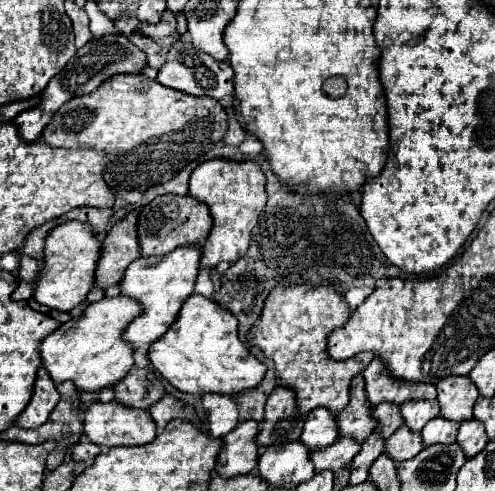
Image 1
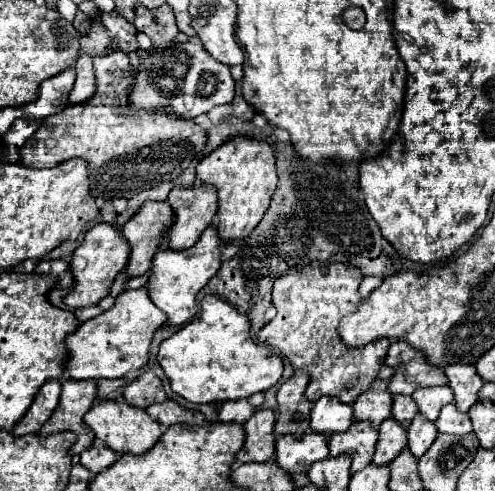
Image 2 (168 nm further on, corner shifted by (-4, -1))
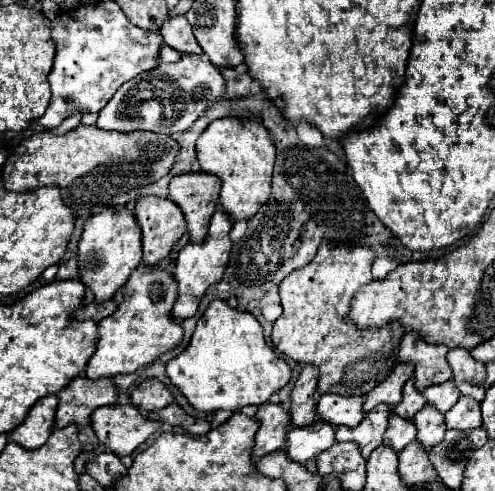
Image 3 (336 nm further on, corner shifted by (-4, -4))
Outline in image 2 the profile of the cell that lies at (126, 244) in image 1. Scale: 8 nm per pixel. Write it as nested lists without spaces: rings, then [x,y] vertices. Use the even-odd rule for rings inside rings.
[[[145,202],[139,212],[125,222],[123,236],[131,244],[127,274],[141,276],[151,268],[165,234],[173,226],[173,208],[167,202]]]

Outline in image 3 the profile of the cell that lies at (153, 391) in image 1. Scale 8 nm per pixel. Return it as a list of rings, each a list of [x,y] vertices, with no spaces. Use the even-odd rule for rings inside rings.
[[[145,379],[131,391],[131,403],[141,411],[159,411],[173,403],[173,395],[157,379]]]

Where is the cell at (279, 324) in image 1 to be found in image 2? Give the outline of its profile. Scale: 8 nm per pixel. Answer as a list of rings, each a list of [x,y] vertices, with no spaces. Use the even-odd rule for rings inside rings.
[[[311,262],[309,266],[287,270],[273,286],[273,306],[277,308],[277,316],[261,328],[259,340],[277,348],[289,358],[293,368],[311,374],[305,392],[311,402],[317,402],[321,396],[335,396],[345,404],[353,404],[357,396],[369,388],[385,362],[391,344],[389,338],[379,338],[377,342],[369,342],[369,346],[349,348],[341,342],[337,332],[341,318],[351,314],[361,300],[361,280],[363,274],[355,266]]]

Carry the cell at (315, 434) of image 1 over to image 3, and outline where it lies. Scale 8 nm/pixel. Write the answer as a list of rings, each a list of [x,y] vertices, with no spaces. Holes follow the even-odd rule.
[[[321,395],[317,403],[317,417],[331,425],[345,425],[355,427],[363,417],[363,397],[341,397],[341,395]]]

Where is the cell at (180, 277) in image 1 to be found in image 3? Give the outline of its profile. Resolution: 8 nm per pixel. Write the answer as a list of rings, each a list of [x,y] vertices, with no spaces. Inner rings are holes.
[[[215,211],[211,217],[211,225],[209,225],[209,233],[201,243],[187,243],[179,255],[177,255],[177,263],[175,263],[175,281],[177,281],[177,301],[171,309],[171,317],[175,321],[183,321],[189,319],[197,313],[199,303],[207,291],[209,285],[219,283],[223,273],[225,273],[225,265],[229,261],[229,251],[231,251],[231,239],[229,239],[229,231],[231,231],[231,219],[227,217],[225,211]]]

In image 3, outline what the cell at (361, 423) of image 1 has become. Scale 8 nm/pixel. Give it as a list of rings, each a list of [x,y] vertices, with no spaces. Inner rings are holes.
[[[399,363],[381,385],[377,385],[373,391],[367,393],[365,403],[363,403],[363,411],[369,413],[371,409],[375,409],[381,403],[389,405],[393,411],[401,403],[401,389],[403,389],[405,381],[411,379],[413,369],[415,367],[411,363]]]

